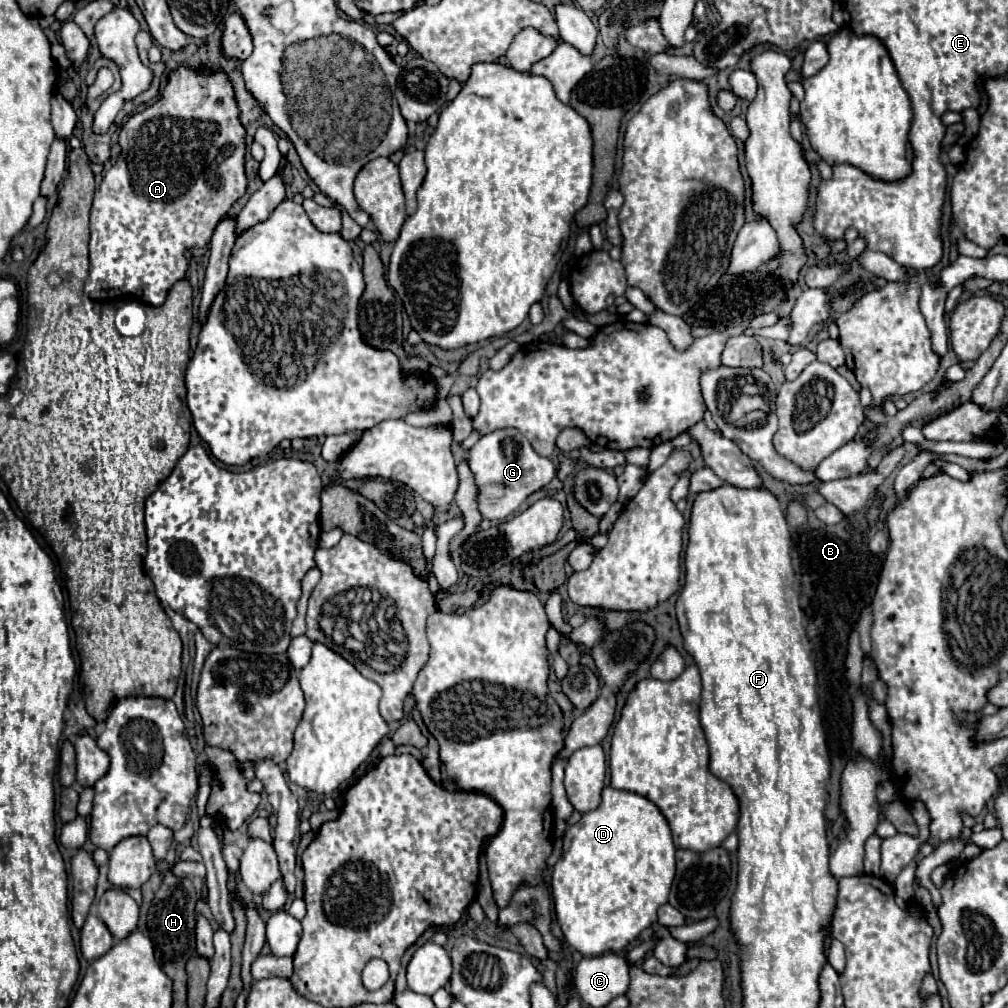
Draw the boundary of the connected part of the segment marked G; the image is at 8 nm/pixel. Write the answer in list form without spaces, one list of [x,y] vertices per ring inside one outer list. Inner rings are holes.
[[[501,428],[481,436],[481,440],[469,450],[467,460],[475,474],[475,482],[479,488],[477,504],[485,520],[503,520],[513,510],[517,510],[529,494],[537,492],[555,478],[553,462],[539,456],[531,448],[529,440],[515,428]]]

